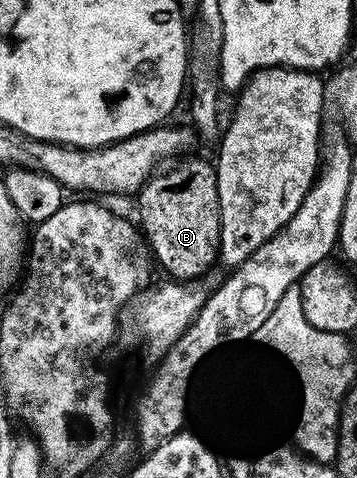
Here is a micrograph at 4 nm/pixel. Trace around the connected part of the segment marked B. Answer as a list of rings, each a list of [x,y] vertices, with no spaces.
[[[189,154],[177,158],[168,166],[150,176],[135,196],[135,216],[140,229],[147,239],[147,248],[152,259],[161,263],[166,277],[177,282],[193,282],[219,260],[221,243],[219,242],[219,186],[217,185],[217,169],[212,163],[200,160],[197,154]]]

